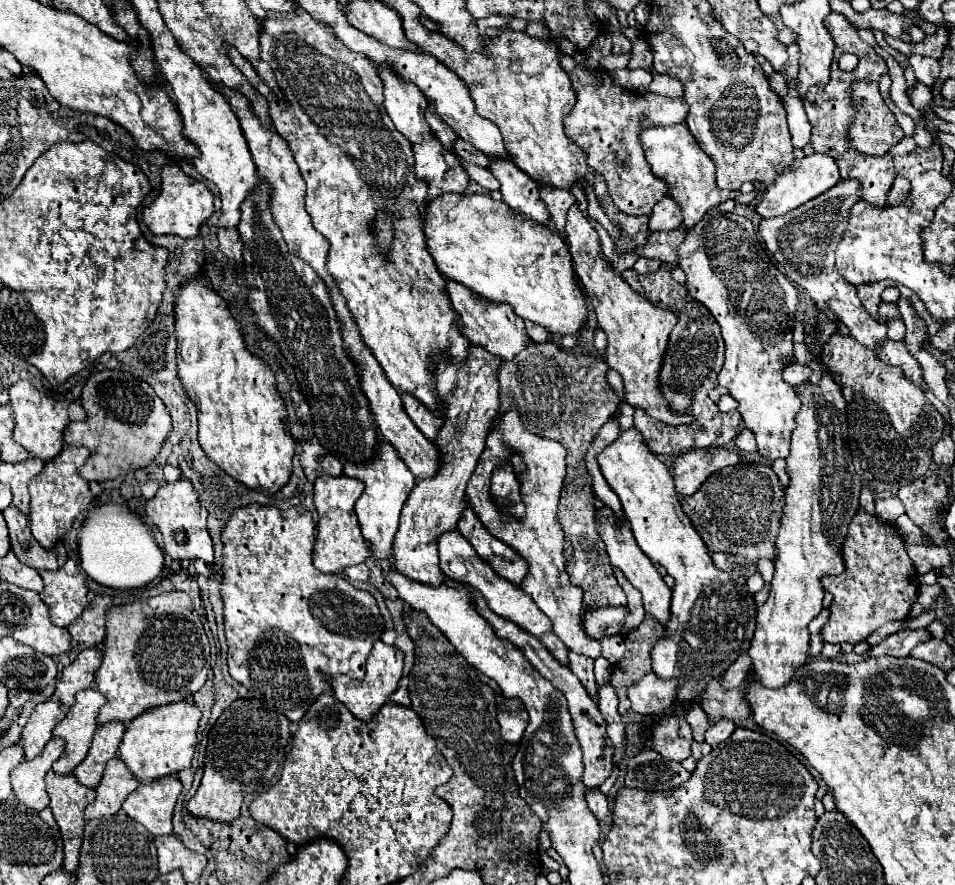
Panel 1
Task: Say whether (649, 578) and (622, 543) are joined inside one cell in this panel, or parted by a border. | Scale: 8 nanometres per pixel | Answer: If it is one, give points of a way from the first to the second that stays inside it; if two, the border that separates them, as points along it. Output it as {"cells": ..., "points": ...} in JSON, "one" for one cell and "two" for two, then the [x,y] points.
{"cells":"one","points":[[639,559]]}

